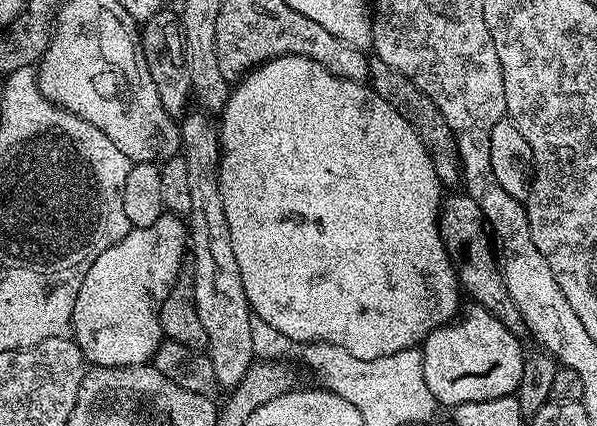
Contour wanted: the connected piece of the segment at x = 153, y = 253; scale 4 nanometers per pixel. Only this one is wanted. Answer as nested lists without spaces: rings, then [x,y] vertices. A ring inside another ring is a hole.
[[[164,212],[156,224],[148,228],[131,228],[112,248],[104,248],[100,256],[88,268],[80,292],[76,292],[76,304],[72,312],[72,337],[83,352],[87,363],[94,366],[144,366],[153,359],[156,348],[164,341],[158,317],[164,304],[164,296],[172,288],[182,271],[188,254],[187,223],[181,217]]]

